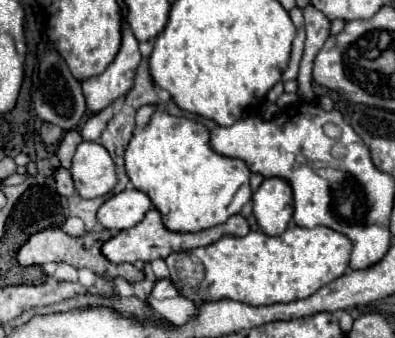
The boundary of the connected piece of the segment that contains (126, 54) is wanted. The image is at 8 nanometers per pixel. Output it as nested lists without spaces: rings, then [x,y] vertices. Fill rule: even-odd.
[[[122,23],[122,47],[116,59],[106,67],[102,75],[96,75],[82,83],[84,97],[90,113],[98,113],[108,107],[120,95],[126,95],[132,89],[132,79],[136,75],[136,67],[140,63],[138,41],[128,31],[128,23]]]

